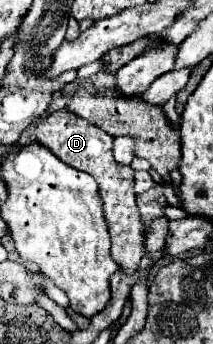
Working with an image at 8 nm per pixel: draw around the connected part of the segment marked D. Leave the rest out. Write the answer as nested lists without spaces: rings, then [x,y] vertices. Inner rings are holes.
[[[57,110],[49,116],[41,118],[35,126],[37,142],[45,148],[49,148],[59,160],[65,164],[83,170],[91,174],[99,184],[99,198],[103,202],[105,210],[105,222],[111,234],[111,254],[113,260],[121,266],[123,272],[131,274],[137,270],[139,260],[145,252],[143,246],[143,224],[139,218],[139,210],[135,204],[135,170],[131,166],[119,164],[113,158],[113,136],[105,134],[105,130],[85,122],[77,114],[71,114],[69,110]]]

